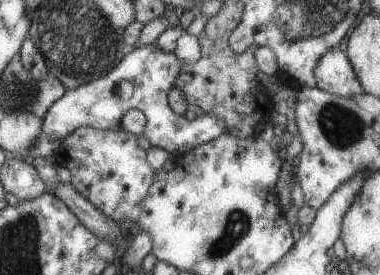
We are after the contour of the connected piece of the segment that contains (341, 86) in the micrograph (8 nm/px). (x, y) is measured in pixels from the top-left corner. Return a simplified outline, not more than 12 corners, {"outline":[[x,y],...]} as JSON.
{"outline":[[344,51],[314,67],[315,86],[337,97],[364,94]]}

